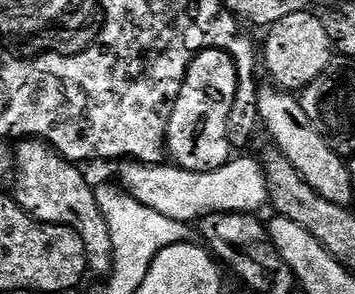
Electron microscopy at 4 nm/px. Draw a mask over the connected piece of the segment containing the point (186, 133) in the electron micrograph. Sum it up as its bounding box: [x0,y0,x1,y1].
[166,47,237,172]

